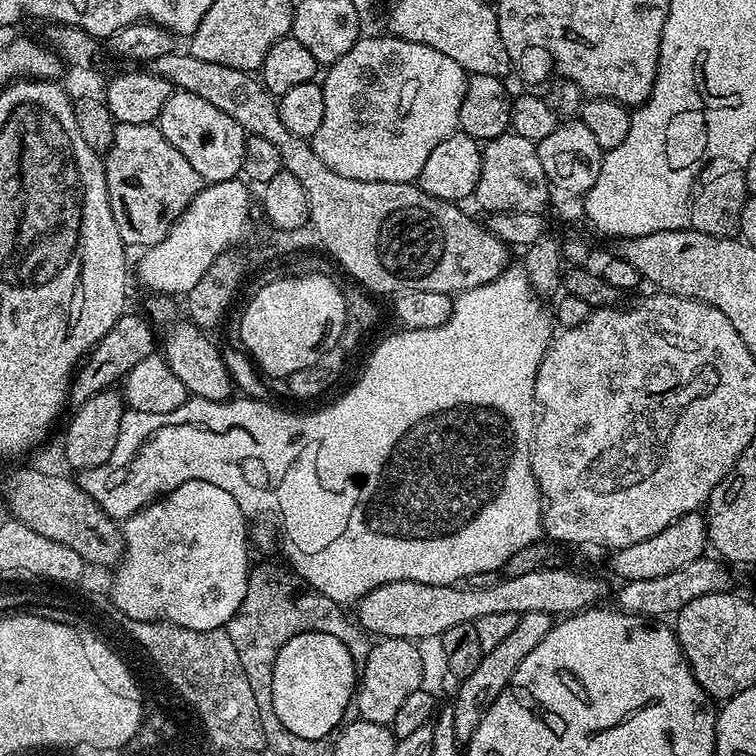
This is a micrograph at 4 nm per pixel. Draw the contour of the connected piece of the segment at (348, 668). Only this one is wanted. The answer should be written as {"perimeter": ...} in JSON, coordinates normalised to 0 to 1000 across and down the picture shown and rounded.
{"perimeter":[[[401,836],[373,854],[362,876],[357,934],[384,971],[429,979],[451,962],[455,940],[467,930],[472,909],[474,878],[460,856],[434,836]]]}

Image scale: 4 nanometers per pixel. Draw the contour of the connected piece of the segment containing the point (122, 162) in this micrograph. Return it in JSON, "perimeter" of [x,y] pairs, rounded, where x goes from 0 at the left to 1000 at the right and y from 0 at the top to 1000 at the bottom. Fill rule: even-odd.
{"perimeter":[[[205,163],[155,164],[136,214],[146,278],[159,313],[169,325],[208,323],[222,308],[222,298],[237,287],[272,242],[262,225],[241,209],[241,202],[230,198]]]}

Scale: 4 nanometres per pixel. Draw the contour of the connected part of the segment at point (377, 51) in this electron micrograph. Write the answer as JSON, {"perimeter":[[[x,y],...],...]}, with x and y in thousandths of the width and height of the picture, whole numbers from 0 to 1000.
{"perimeter":[[[487,48],[471,54],[426,101],[431,147],[426,167],[410,183],[415,204],[452,235],[489,241],[526,241],[544,243],[554,239],[558,220],[569,209],[574,193],[604,173],[608,147],[616,124],[620,97],[601,77],[574,66],[566,58],[528,53],[525,48]]]}

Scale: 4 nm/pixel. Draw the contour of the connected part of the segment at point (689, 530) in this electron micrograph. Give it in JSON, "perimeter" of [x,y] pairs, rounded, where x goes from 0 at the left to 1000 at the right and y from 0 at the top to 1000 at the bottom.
{"perimeter":[[[925,676],[910,677],[897,685],[881,701],[870,701],[860,712],[849,712],[849,717],[839,717],[839,722],[813,726],[810,735],[810,757],[821,762],[821,769],[853,767],[854,765],[881,765],[881,759],[892,759],[892,754],[902,754],[911,743],[918,743],[933,734],[937,720],[937,697]]]}

